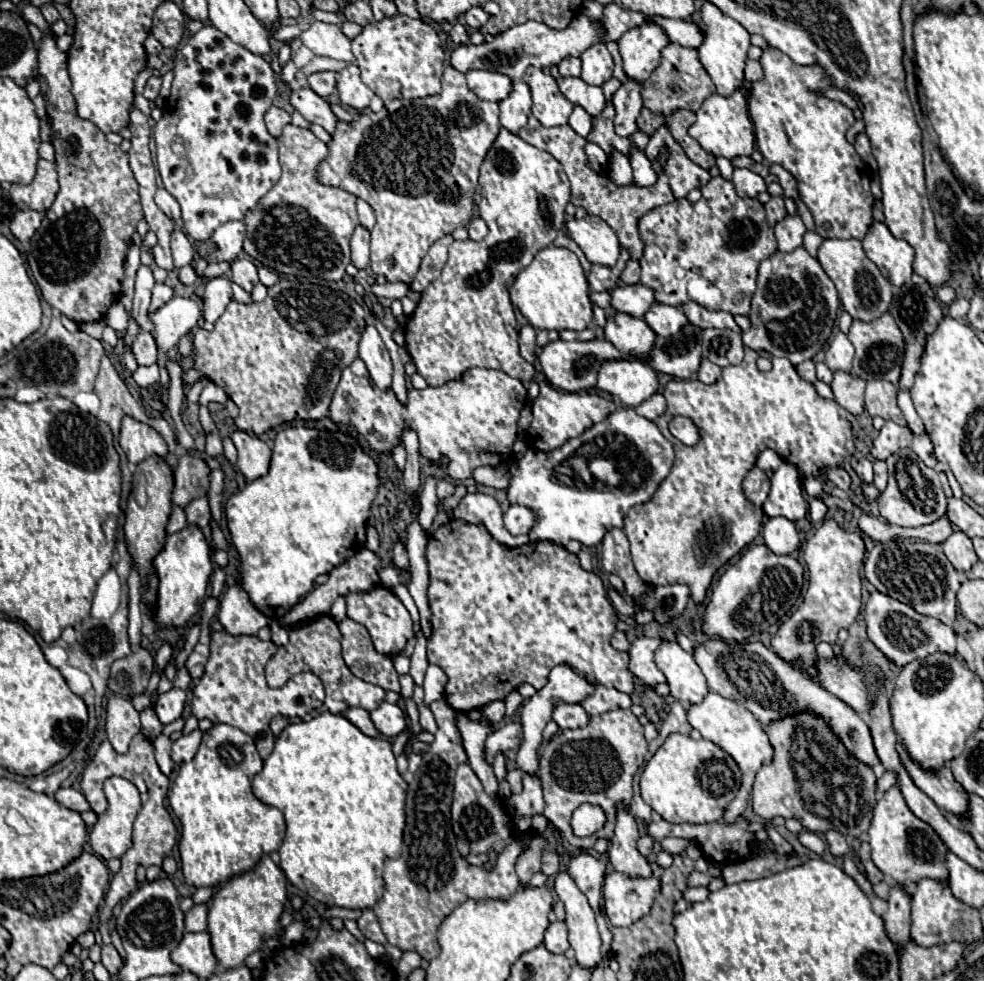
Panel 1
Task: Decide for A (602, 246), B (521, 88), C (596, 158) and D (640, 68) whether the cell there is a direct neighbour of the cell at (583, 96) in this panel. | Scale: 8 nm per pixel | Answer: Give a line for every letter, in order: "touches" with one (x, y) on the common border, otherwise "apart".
A: apart
B: apart
C: apart
D: apart

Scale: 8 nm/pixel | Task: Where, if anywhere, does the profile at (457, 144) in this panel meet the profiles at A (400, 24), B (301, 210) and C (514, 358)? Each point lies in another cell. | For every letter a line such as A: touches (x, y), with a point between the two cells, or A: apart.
A: touches (426, 95)
B: touches (329, 184)
C: touches (483, 160)

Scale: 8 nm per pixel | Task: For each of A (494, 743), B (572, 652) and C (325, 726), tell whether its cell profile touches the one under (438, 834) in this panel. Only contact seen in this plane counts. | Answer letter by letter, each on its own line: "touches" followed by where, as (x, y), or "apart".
A: apart
B: touches (450, 705)
C: touches (400, 847)

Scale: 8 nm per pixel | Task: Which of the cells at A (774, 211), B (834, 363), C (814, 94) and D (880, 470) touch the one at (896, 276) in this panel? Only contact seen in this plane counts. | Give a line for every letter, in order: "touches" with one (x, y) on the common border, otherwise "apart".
A: apart
B: apart
C: touches (867, 230)
D: apart

